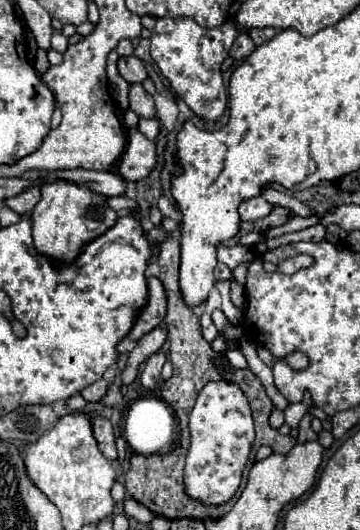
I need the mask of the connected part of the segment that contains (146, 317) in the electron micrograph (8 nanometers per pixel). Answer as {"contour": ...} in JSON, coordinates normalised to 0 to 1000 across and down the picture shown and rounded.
{"contour":[[[417,523],[411,526],[411,545],[417,545],[417,568],[389,587],[389,594],[378,602],[378,613],[356,628],[356,636],[372,640],[372,643],[400,636],[406,628],[417,628],[461,598],[461,549],[450,542],[450,530],[439,523]]]}

